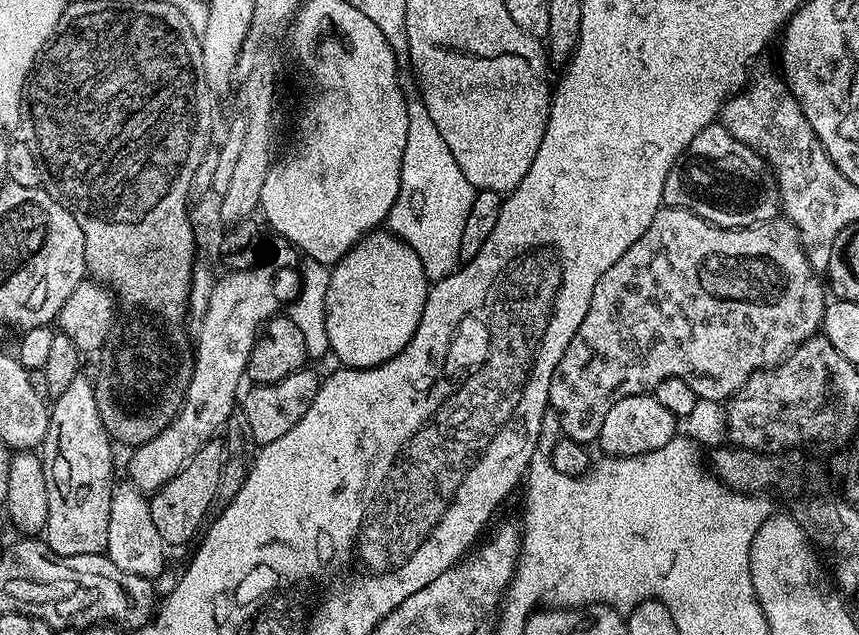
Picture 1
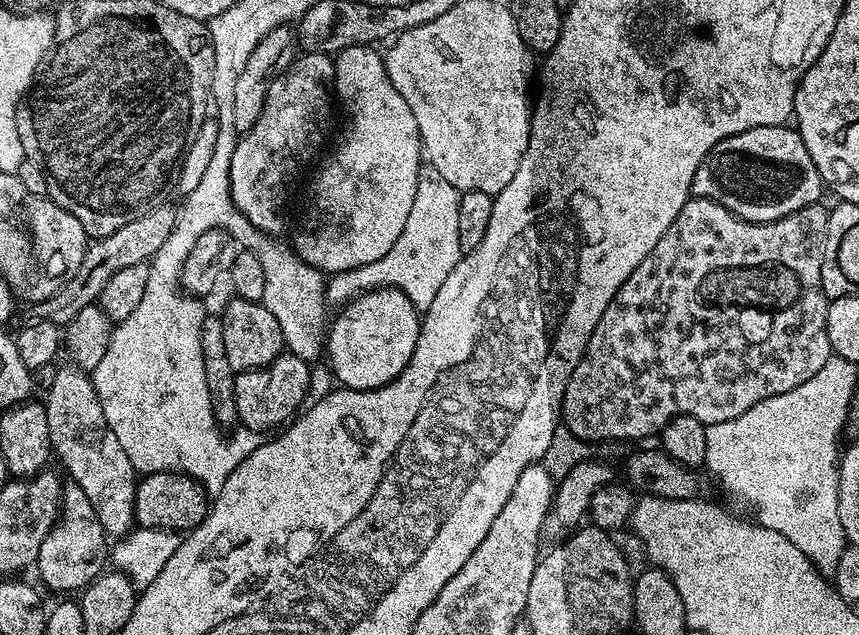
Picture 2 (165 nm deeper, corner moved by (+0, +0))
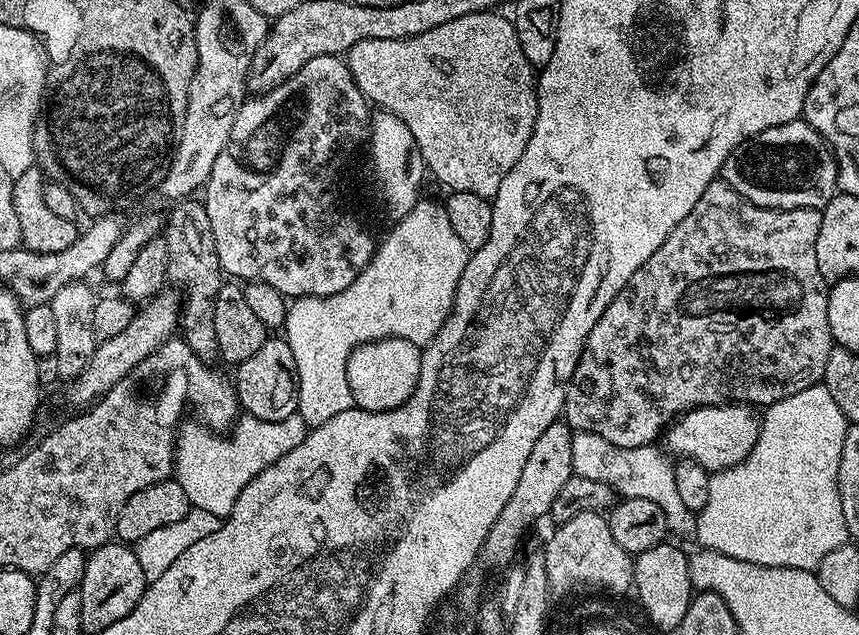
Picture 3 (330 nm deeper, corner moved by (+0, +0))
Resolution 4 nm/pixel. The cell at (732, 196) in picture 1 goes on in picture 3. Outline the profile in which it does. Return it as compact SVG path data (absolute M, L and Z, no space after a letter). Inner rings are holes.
M801 118L782 126L770 126L762 134L754 134L732 151L722 166L719 179L724 180L742 198L763 208L824 209L837 195L836 155L827 140L818 135Z

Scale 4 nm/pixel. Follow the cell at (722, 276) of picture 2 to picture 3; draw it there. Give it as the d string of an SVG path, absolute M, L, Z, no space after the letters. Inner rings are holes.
M719 178L712 180L710 186L706 186L706 190L702 190L702 198L698 198L698 202L694 205L694 210L690 210L690 214L686 214L686 218L682 218L682 222L678 222L678 226L674 226L674 230L668 235L666 242L662 242L662 246L658 246L658 250L654 250L654 254L650 254L650 258L646 258L646 262L632 275L630 282L626 282L624 289L616 295L614 302L610 302L610 306L606 306L602 318L598 318L598 326L594 326L594 330L590 330L590 334L586 338L586 346L580 355L578 366L570 378L568 389L564 391L564 410L562 416L568 427L577 432L598 434L598 438L606 438L606 442L614 442L614 446L637 448L647 444L655 445L657 443L656 439L659 436L661 439L662 433L667 429L668 425L677 416L684 415L684 413L689 412L692 408L705 408L711 404L730 404L733 402L749 406L769 406L780 399L789 398L792 394L797 394L800 390L806 390L807 387L821 383L824 379L826 362L830 358L834 347L834 341L830 334L830 318L826 314L829 285L822 278L822 270L818 270L818 254L816 253L818 229L821 227L822 211L819 208L763 208L746 198L742 198L742 194L735 192L724 180Z

